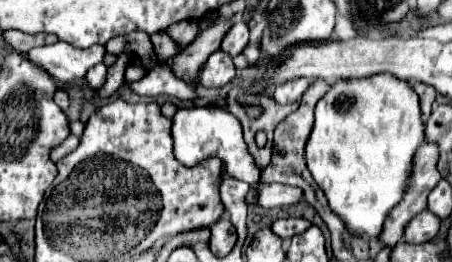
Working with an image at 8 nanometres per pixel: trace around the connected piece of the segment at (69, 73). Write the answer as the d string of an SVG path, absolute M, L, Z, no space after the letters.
M62 40L50 46L32 48L28 52L28 58L32 62L40 64L52 78L56 78L62 84L86 78L86 72L92 66L100 64L104 56L106 56L106 48L100 44L86 48L86 50L78 50Z

